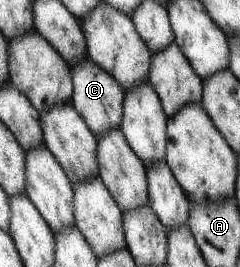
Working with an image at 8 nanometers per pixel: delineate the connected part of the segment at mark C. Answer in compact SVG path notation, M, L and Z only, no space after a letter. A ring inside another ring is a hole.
M85 59L79 65L72 67L71 79L74 81L74 95L72 95L71 104L87 121L96 137L104 135L106 131L121 128L123 100L126 98L126 92L110 73L100 68L100 65Z

